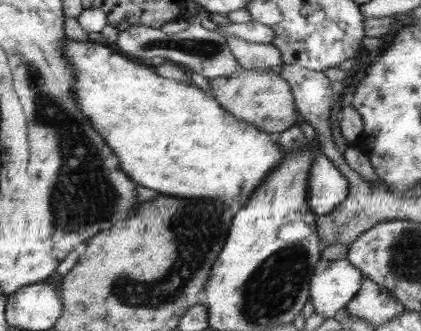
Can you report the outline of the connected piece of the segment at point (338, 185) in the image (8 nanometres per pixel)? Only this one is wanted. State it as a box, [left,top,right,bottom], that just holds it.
[305,151,347,218]

